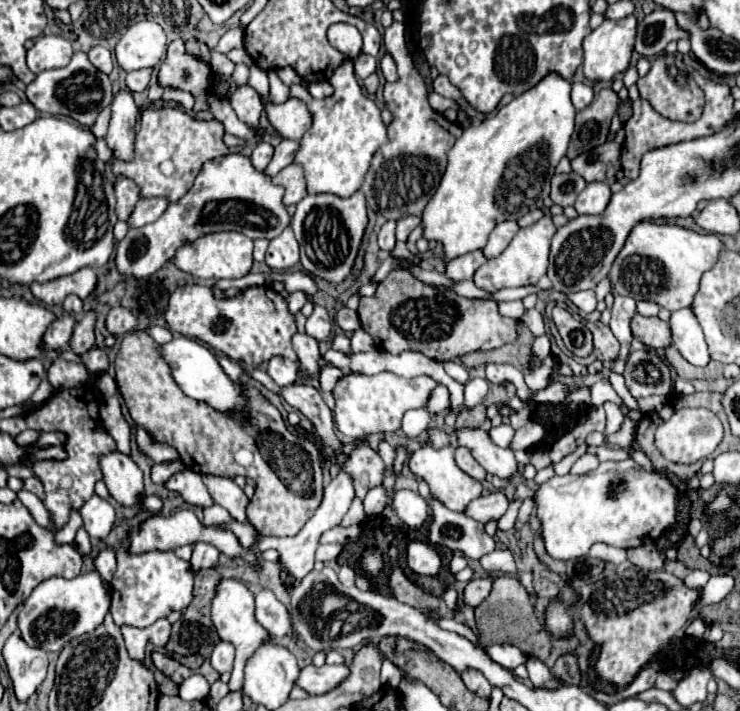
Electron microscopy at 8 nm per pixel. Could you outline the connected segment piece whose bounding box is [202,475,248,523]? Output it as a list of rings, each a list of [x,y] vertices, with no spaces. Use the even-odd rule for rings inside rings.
[[[204,475],[202,479],[204,479],[204,485],[208,487],[208,493],[214,503],[222,505],[234,521],[248,523],[248,517],[246,517],[248,497],[232,479],[214,477],[214,475]]]

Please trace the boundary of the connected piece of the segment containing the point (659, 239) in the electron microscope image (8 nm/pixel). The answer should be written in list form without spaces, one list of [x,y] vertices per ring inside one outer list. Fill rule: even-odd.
[[[642,221],[632,229],[624,249],[616,257],[610,281],[620,295],[654,301],[668,311],[690,307],[700,285],[702,273],[714,267],[724,243],[714,233],[696,233],[676,225],[658,225]]]

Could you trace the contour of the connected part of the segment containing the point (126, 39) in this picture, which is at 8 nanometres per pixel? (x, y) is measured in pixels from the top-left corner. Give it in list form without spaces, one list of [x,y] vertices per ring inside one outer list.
[[[140,21],[120,37],[114,55],[124,71],[156,67],[166,53],[166,33],[154,21]]]

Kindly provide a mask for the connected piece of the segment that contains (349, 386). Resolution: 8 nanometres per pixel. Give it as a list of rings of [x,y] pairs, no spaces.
[[[382,371],[376,375],[362,375],[362,373],[350,373],[342,379],[338,379],[334,387],[334,423],[340,433],[344,433],[350,439],[366,439],[372,433],[388,433],[398,431],[402,423],[402,415],[408,409],[418,409],[428,403],[428,397],[432,389],[438,383],[432,377],[400,377],[390,371]]]

